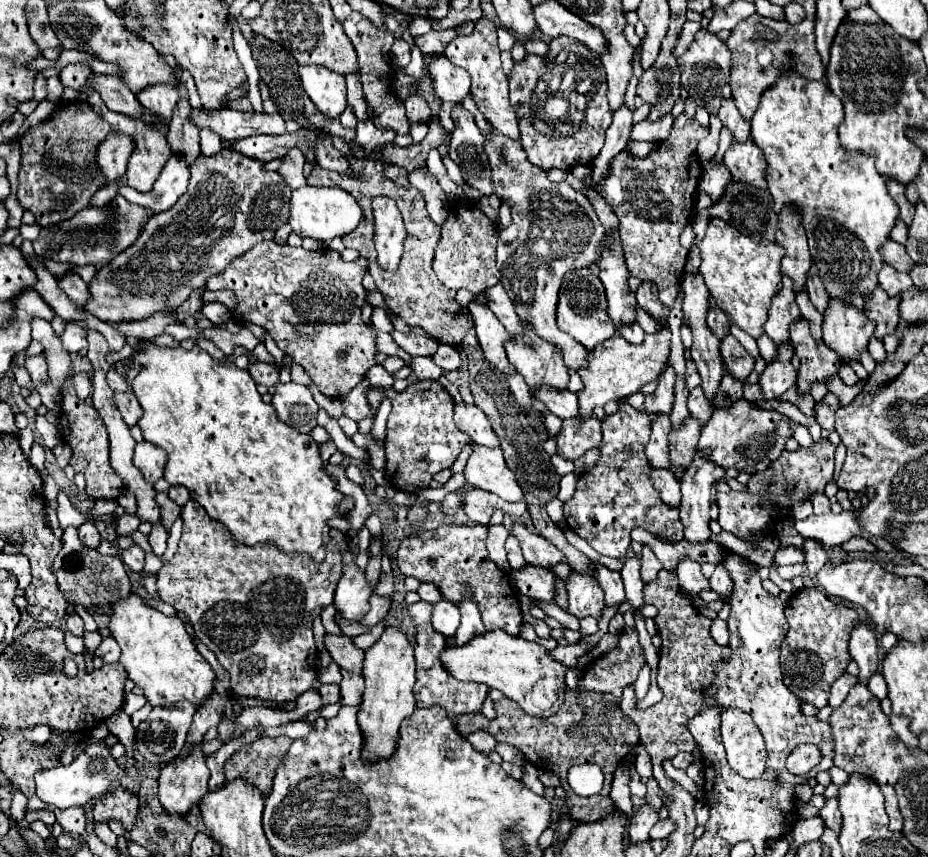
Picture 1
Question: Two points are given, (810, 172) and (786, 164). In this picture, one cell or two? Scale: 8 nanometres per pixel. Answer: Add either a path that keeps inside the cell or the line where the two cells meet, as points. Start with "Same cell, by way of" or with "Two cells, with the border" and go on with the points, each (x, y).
Same cell, by way of (800, 159)

